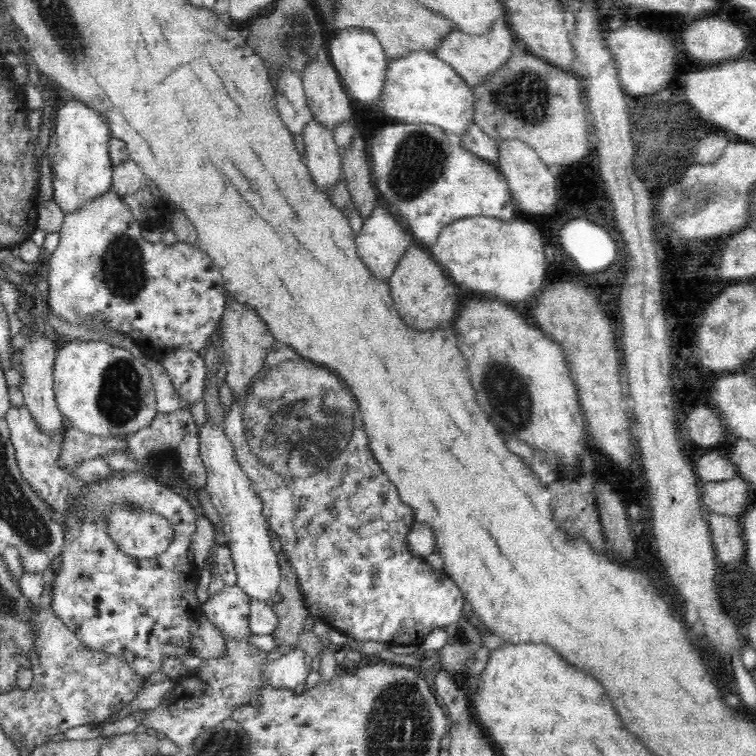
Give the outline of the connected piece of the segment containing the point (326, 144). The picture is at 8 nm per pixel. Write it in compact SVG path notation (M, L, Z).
M316 117L311 118L308 126L304 128L303 142L305 143L304 163L307 165L308 170L311 172L314 183L318 185L320 191L327 194L327 190L336 184L339 179L339 172L341 168L341 156L338 153L338 146L334 141L334 131L326 126L323 126Z

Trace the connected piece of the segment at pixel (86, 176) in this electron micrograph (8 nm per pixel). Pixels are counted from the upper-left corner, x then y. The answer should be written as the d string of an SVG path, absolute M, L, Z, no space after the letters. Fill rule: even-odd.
M78 97L59 103L47 151L53 176L53 195L67 213L74 212L111 187L114 165L110 158L111 125L108 117Z

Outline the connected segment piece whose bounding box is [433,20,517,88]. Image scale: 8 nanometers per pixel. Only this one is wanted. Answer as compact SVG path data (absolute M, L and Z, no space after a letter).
M500 20L486 34L469 35L458 30L451 32L433 54L452 65L458 75L474 88L482 86L490 76L498 72L511 59L511 56L514 55L516 41L517 38L506 20Z

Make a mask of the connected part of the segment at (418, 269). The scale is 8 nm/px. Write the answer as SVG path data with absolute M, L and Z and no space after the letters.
M415 240L410 241L406 247L388 281L396 310L414 328L432 328L436 324L448 324L459 308L458 294L461 288L434 260L429 250Z

